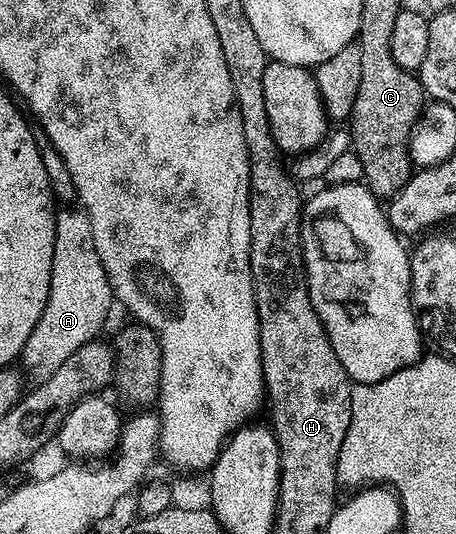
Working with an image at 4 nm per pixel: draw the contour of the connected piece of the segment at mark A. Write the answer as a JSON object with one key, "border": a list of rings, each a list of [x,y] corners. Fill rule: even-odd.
{"border":[[[80,208],[61,209],[56,216],[50,296],[34,332],[30,332],[30,340],[26,340],[22,362],[41,376],[52,375],[70,356],[99,335],[96,333],[103,328],[111,306],[114,306],[112,285],[98,256],[87,214]]]}

